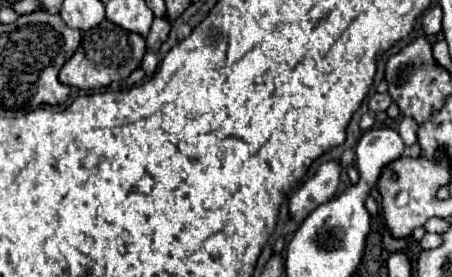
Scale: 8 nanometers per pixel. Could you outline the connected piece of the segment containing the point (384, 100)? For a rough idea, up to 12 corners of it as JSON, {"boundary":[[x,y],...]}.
{"boundary":[[376,93],[370,111],[386,111],[392,105],[388,93]]}

